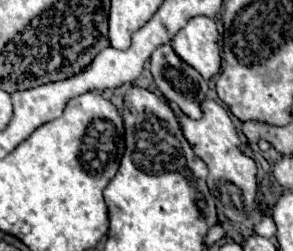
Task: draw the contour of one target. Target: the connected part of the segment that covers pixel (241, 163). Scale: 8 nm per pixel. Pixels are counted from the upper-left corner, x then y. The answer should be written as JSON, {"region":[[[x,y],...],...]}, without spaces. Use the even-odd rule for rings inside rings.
{"region":[[[204,100],[204,118],[192,120],[182,110],[176,110],[176,118],[180,118],[180,128],[184,130],[184,136],[188,144],[192,146],[194,154],[202,158],[208,166],[208,188],[214,196],[218,212],[222,212],[232,222],[246,220],[248,212],[254,206],[256,200],[256,164],[252,158],[244,156],[240,152],[240,140],[238,132],[228,116],[228,112],[214,100]]]}

